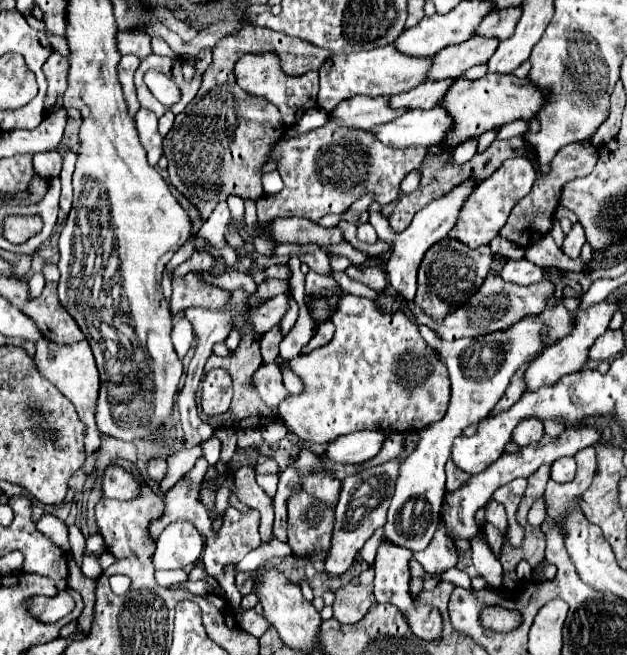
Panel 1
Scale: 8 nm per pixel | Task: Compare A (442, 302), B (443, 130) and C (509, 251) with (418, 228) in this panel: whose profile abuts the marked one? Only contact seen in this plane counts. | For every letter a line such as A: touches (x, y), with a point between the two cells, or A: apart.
A: touches (420, 262)
B: apart
C: apart

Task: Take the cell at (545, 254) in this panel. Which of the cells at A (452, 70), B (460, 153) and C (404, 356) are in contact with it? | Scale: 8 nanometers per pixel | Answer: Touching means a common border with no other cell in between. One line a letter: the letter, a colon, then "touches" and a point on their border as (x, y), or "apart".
A: apart
B: apart
C: apart

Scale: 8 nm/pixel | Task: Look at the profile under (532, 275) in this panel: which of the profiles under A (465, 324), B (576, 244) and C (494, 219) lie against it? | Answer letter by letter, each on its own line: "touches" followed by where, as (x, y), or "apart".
A: touches (518, 284)
B: apart
C: apart

